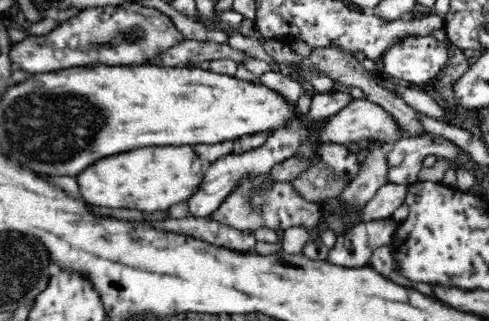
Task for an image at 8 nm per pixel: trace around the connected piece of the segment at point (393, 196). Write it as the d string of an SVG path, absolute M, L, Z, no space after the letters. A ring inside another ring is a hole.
M404 184L383 185L376 195L363 207L359 209L357 221L366 223L374 220L385 220L390 218L394 210L405 203L409 186Z

